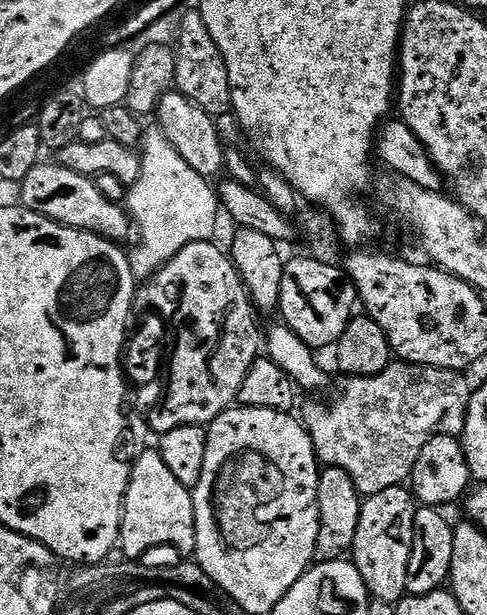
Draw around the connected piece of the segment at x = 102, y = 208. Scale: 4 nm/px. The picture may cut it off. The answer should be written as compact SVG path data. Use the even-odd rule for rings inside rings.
M39 162L32 170L28 170L28 178L20 181L22 185L21 207L32 210L36 214L46 216L50 220L61 221L68 228L81 228L83 232L94 232L98 236L104 236L107 240L123 242L122 240L131 239L132 221L121 203L113 204L100 189L94 188L90 192L87 200L74 200L70 204L70 196L62 192L62 176L67 175L66 167L57 162Z

